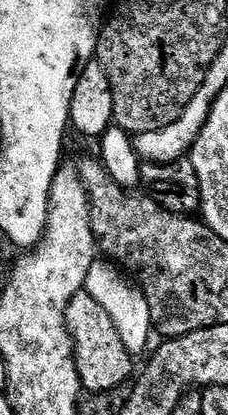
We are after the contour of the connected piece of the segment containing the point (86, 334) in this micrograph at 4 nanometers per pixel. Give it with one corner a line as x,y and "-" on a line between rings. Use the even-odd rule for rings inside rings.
83,292
71,300
67,308
67,324
74,337
74,359
83,391
99,394
114,390
117,386
125,386
131,381
130,373
134,370
135,359
124,346
112,316
108,316
108,312
104,312
104,308
100,308
90,294

